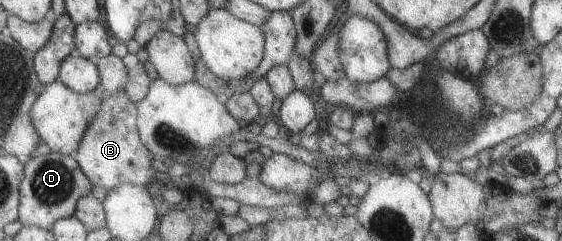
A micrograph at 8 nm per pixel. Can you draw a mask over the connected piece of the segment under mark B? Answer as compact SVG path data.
M116 91L98 101L98 109L88 121L76 151L72 155L78 168L94 187L105 190L120 184L146 185L157 177L156 170L150 165L153 156L140 143L136 129L136 104L132 103L124 91Z

